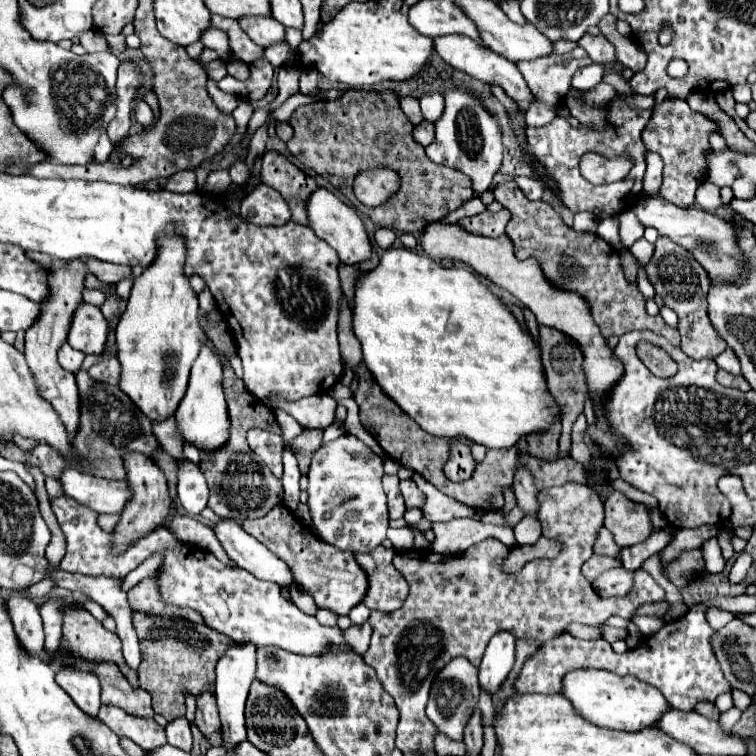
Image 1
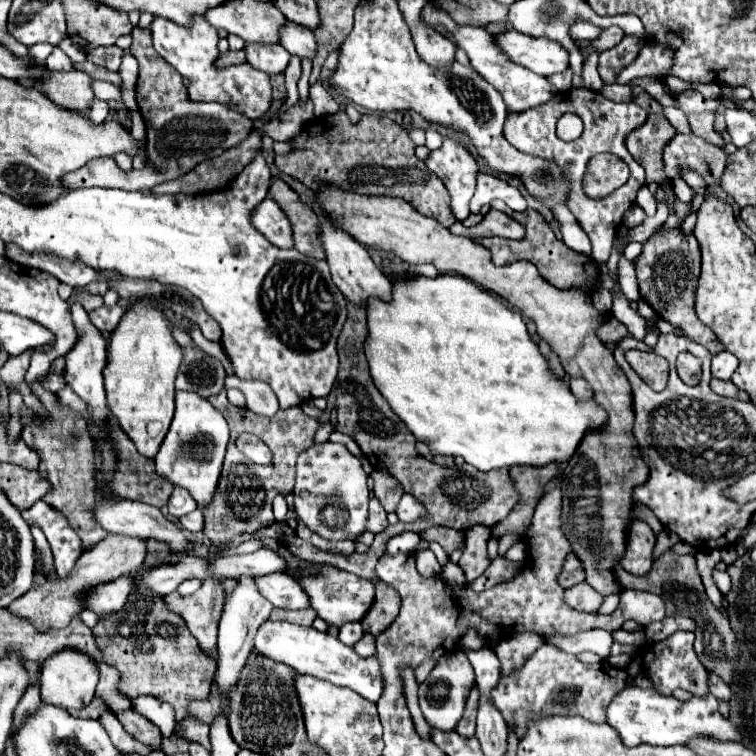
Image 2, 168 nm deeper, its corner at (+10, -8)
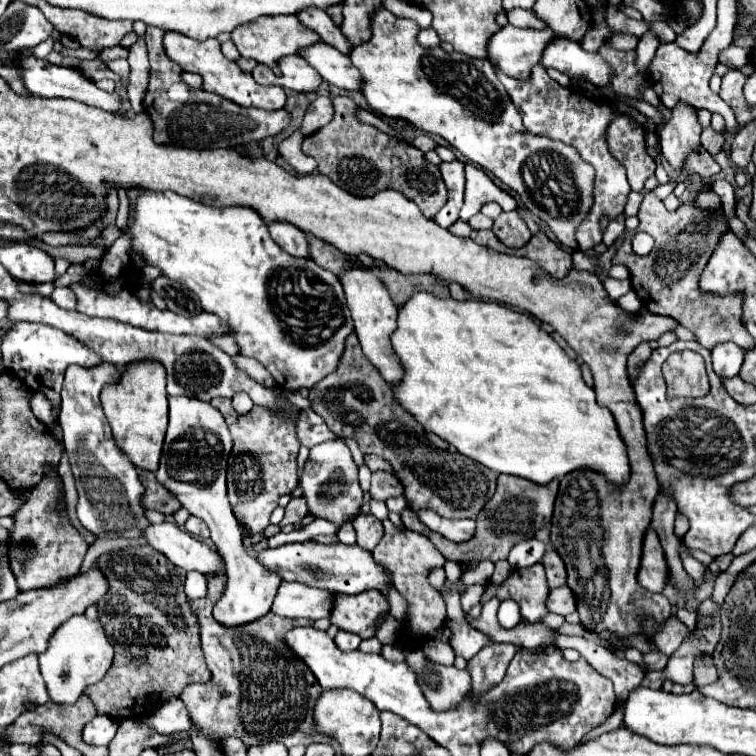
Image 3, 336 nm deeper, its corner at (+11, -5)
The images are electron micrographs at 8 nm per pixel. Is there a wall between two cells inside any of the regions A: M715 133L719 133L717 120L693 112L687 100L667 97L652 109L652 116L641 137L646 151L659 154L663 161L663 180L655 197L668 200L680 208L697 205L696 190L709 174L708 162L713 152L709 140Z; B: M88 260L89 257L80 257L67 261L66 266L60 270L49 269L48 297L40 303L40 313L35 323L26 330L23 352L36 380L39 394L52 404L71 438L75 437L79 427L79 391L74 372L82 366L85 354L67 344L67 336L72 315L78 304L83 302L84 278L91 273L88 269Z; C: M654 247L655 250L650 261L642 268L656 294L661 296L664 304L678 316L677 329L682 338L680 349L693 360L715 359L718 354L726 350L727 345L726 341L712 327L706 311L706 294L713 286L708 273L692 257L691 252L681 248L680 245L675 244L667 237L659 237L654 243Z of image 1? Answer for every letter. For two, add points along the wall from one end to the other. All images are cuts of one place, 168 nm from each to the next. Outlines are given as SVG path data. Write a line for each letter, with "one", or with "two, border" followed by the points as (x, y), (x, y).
A: one
B: two, border (66, 343), (57, 350), (56, 357), (60, 364), (73, 373)
C: one

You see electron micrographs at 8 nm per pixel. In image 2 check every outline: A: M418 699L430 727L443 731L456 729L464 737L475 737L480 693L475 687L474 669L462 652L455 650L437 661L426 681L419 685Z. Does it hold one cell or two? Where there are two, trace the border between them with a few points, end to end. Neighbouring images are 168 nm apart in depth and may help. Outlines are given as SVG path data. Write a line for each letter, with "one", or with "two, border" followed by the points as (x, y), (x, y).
A: two, border (474, 687), (467, 695), (463, 712), (455, 728)

